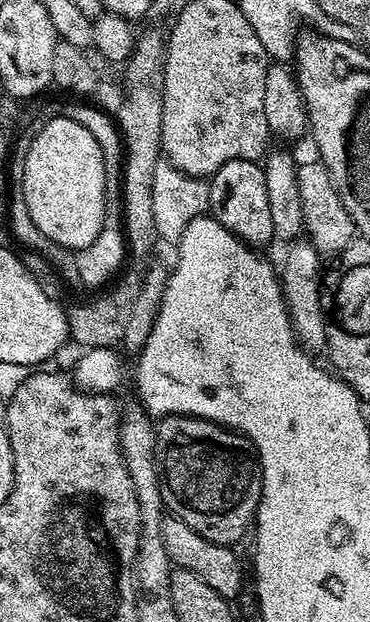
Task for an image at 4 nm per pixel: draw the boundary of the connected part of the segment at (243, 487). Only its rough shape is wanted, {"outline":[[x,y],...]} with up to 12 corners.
{"outline":[[196,416],[155,424],[166,511],[235,546],[263,473],[246,436]]}

